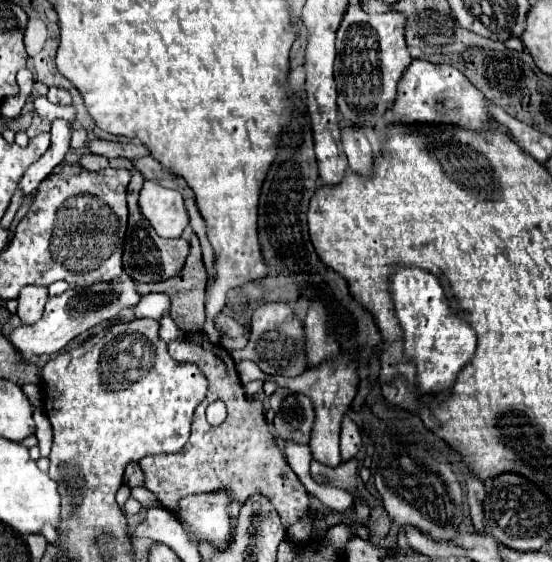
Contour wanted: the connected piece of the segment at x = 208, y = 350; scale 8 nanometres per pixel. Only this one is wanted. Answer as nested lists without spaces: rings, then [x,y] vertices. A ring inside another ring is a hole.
[[[193,333],[187,339],[171,341],[169,355],[179,363],[195,363],[205,375],[209,389],[205,401],[201,401],[199,407],[195,409],[191,437],[187,445],[179,453],[149,455],[139,461],[145,473],[145,487],[153,491],[167,509],[175,509],[177,501],[185,495],[229,489],[233,495],[231,503],[233,525],[241,503],[255,491],[267,495],[273,501],[285,529],[293,525],[299,517],[307,515],[309,513],[307,491],[299,477],[293,473],[293,469],[281,457],[281,451],[277,449],[277,443],[267,429],[263,417],[263,403],[257,399],[249,399],[245,395],[231,355],[221,345],[219,347],[211,345],[201,333]],[[217,399],[221,399],[227,405],[227,419],[219,427],[213,427],[205,419],[205,407]]]

